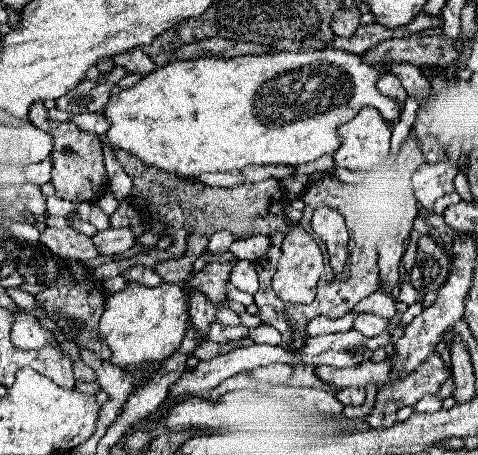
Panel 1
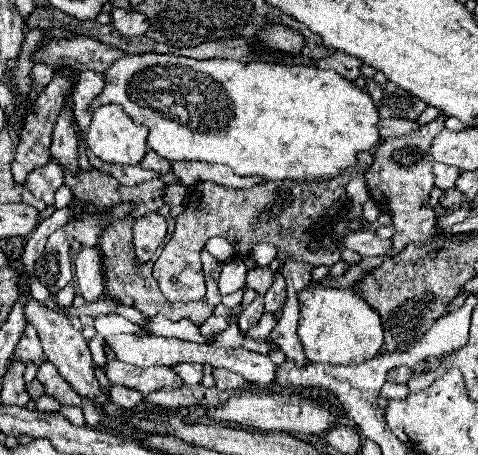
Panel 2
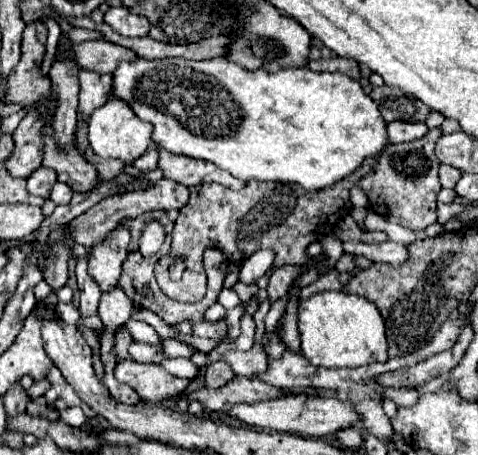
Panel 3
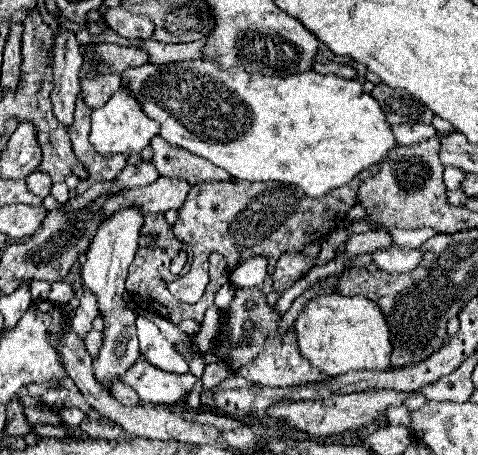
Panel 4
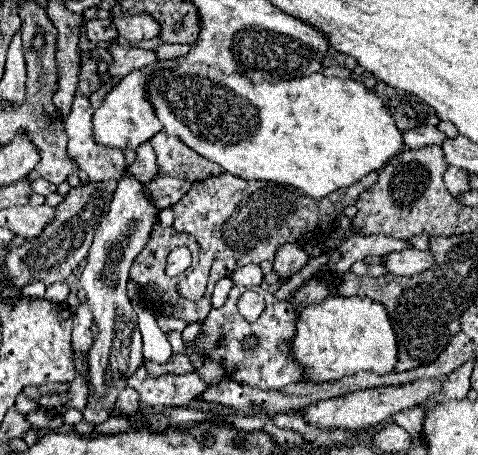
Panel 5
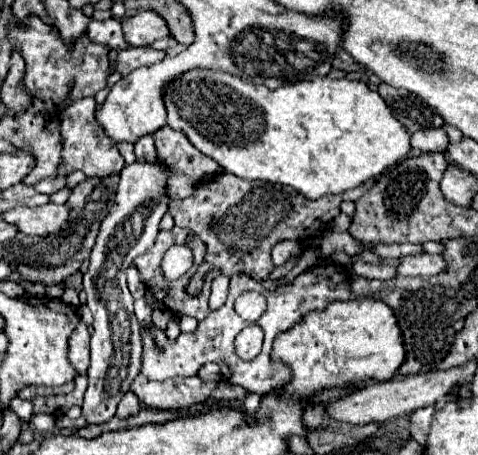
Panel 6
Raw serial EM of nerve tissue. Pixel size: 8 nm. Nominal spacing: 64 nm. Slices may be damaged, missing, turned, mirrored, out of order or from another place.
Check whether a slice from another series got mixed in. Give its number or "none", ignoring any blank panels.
none

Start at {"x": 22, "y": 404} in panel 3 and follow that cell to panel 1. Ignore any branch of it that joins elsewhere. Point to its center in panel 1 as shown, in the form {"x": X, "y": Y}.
{"x": 464, "y": 381}

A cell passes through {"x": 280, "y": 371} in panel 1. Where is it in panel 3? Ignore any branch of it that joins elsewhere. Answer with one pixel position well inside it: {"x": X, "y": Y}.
{"x": 182, "y": 368}

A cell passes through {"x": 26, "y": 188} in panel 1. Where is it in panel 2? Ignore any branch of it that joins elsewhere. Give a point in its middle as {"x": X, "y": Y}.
{"x": 453, "y": 197}

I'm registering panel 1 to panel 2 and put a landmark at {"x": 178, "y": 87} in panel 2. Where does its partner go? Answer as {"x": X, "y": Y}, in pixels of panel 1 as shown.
{"x": 299, "y": 87}

